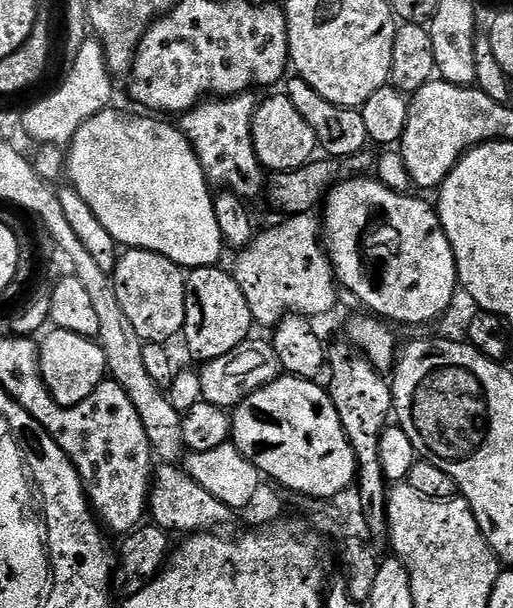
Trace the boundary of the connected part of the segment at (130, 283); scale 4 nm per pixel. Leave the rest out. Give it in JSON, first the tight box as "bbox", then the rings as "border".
{"bbox":[111,249,187,343],"border":[[[126,249],[111,272],[115,296],[129,323],[144,343],[172,343],[172,338],[182,333],[187,320],[186,271],[171,259],[150,250]]]}

